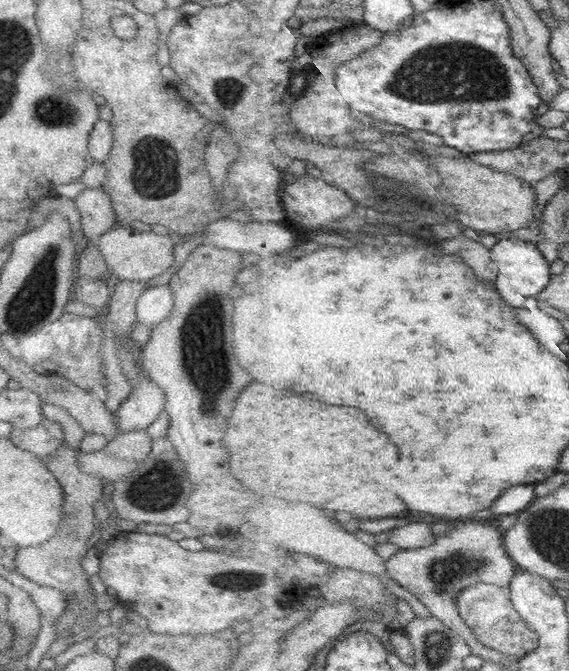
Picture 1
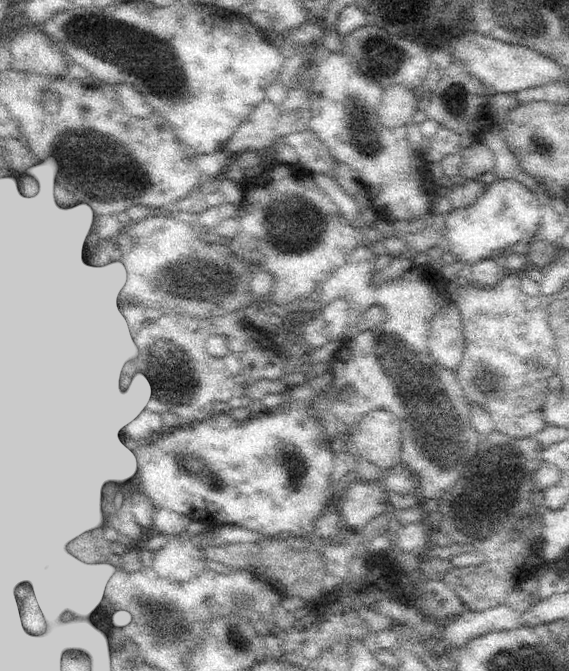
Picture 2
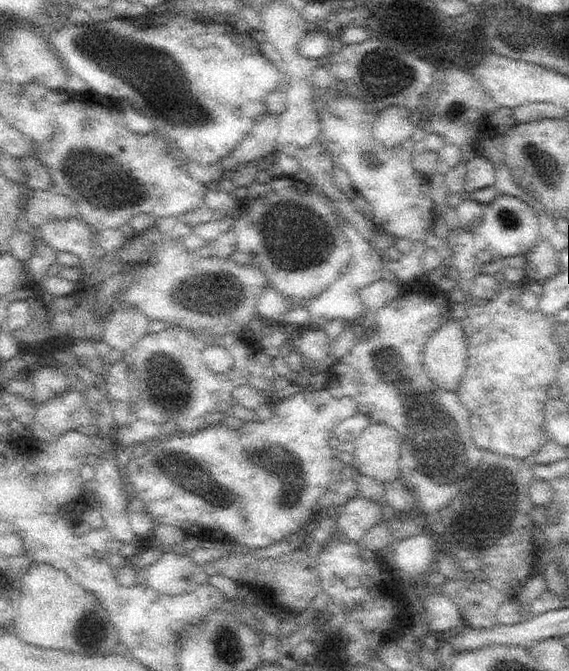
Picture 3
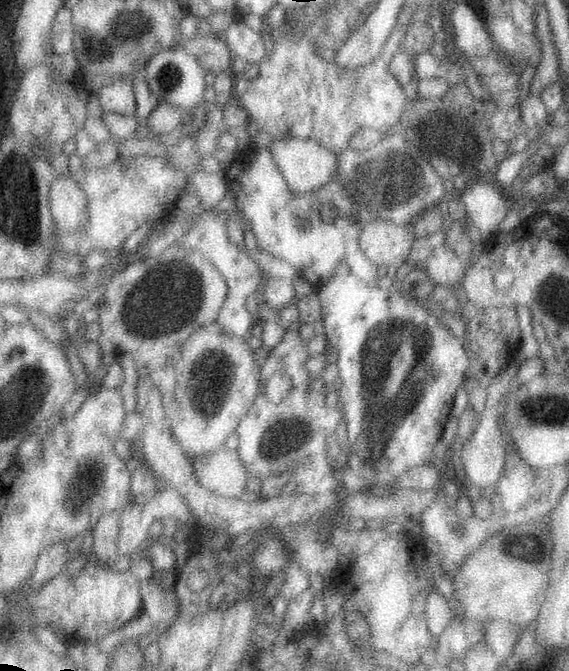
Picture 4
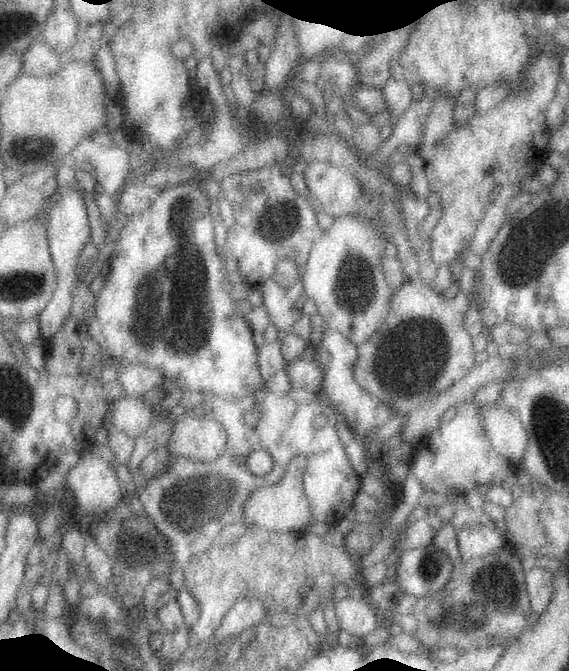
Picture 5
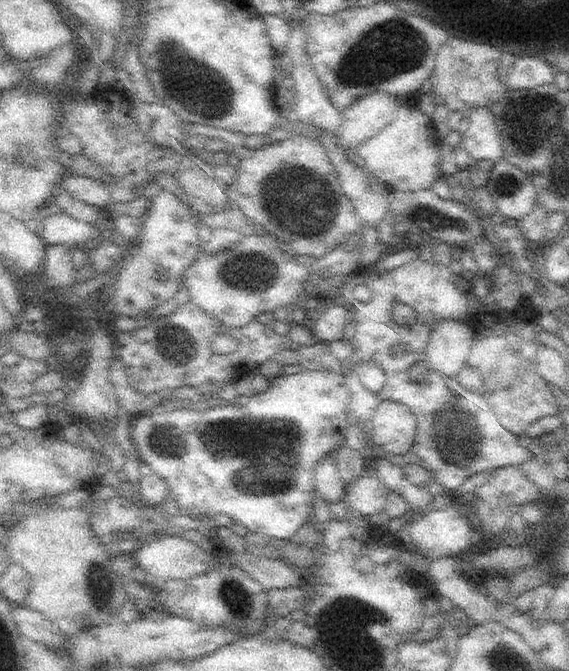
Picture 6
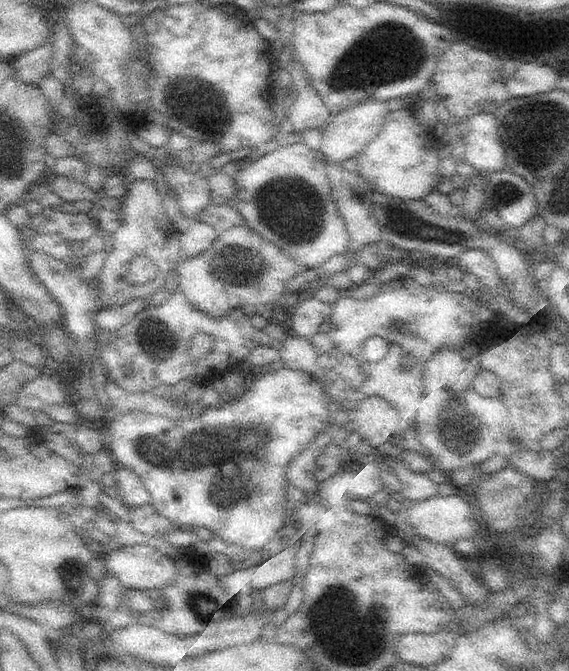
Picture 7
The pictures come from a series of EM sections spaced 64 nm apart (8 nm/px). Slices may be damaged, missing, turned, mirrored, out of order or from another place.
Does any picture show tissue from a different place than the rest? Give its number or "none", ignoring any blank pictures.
1

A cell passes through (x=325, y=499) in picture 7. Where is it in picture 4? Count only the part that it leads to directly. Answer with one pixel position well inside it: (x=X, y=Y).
(x=443, y=264)

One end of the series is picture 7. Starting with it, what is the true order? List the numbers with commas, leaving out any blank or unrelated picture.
7, 6, 5, 4, 3, 2

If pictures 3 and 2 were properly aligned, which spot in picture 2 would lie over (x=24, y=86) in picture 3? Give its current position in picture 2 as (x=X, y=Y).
(x=22, y=75)

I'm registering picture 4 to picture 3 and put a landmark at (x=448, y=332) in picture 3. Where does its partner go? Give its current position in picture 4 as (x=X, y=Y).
(x=276, y=155)

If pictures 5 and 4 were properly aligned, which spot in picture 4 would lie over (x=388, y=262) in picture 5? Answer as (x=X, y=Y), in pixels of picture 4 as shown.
(x=172, y=395)

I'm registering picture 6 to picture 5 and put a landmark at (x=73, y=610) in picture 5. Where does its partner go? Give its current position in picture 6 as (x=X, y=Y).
(x=564, y=559)

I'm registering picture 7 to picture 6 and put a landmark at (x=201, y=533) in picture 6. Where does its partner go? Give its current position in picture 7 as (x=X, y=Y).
(x=181, y=548)

